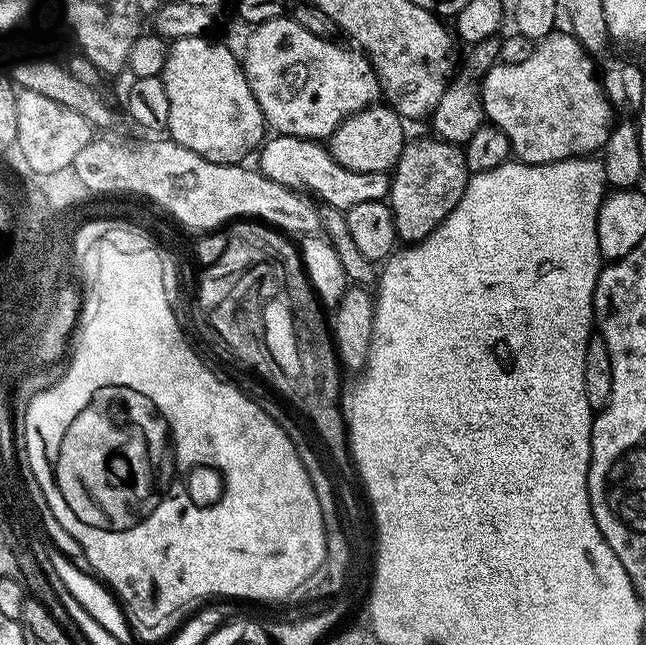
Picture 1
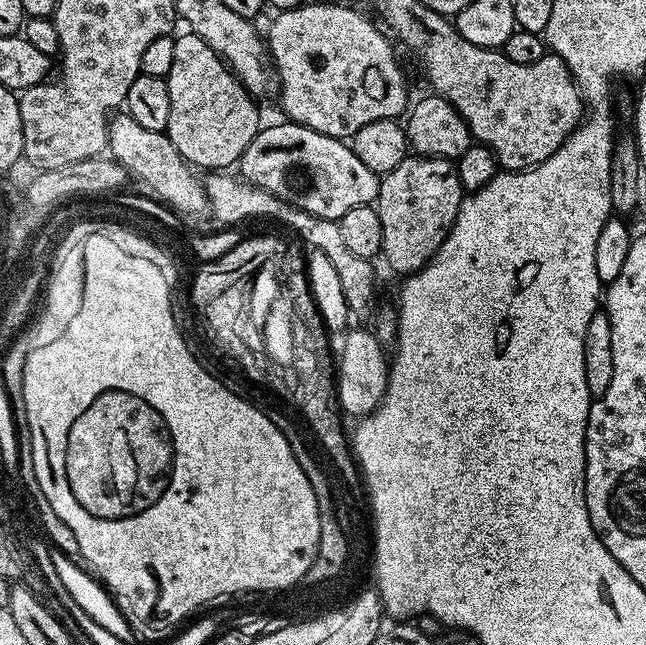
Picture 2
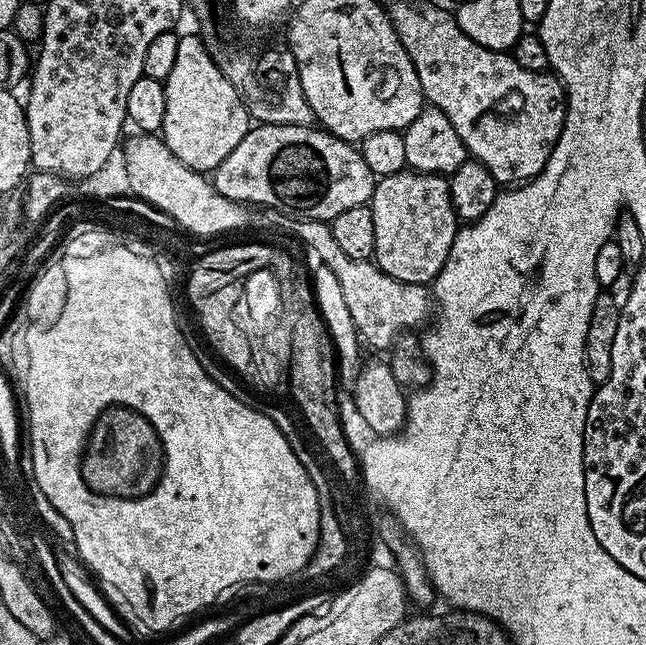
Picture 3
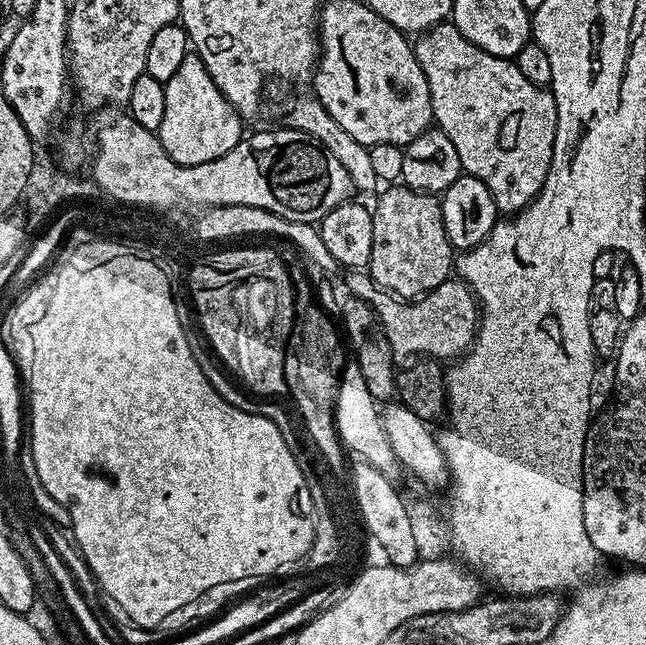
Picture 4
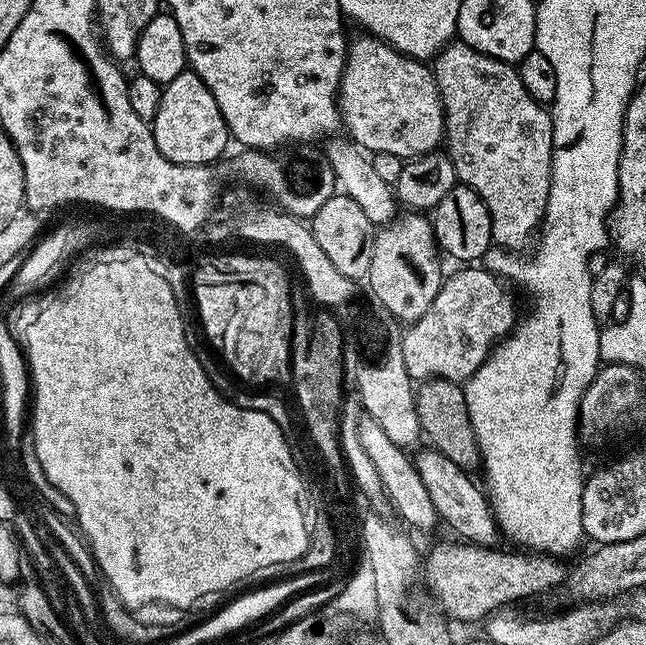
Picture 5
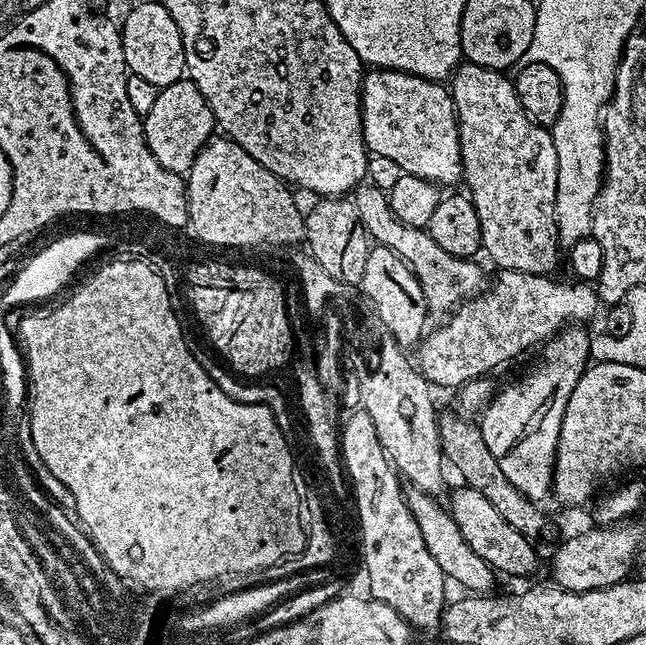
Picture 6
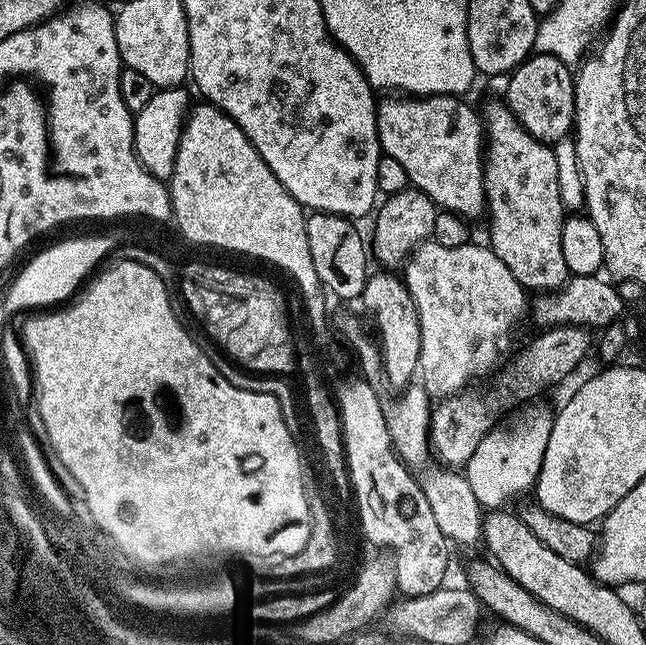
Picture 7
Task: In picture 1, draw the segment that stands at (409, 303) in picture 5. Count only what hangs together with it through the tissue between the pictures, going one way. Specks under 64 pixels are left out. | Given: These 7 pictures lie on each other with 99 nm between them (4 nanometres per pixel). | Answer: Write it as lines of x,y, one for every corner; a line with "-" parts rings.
439,138
409,139
404,145
396,167
391,169
386,203
394,214
397,241
405,245
425,240
458,206
468,185
468,163
464,149

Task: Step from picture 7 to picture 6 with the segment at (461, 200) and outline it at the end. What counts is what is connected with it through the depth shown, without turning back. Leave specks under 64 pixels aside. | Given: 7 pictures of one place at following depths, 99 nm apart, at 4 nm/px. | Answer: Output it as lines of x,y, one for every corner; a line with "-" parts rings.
377,68
365,75
364,90
360,93
360,109
364,115
364,141
371,155
391,158
406,176
417,176
441,186
461,183
464,167
460,161
460,124
456,121
451,91
443,83
409,72
395,72
392,68

